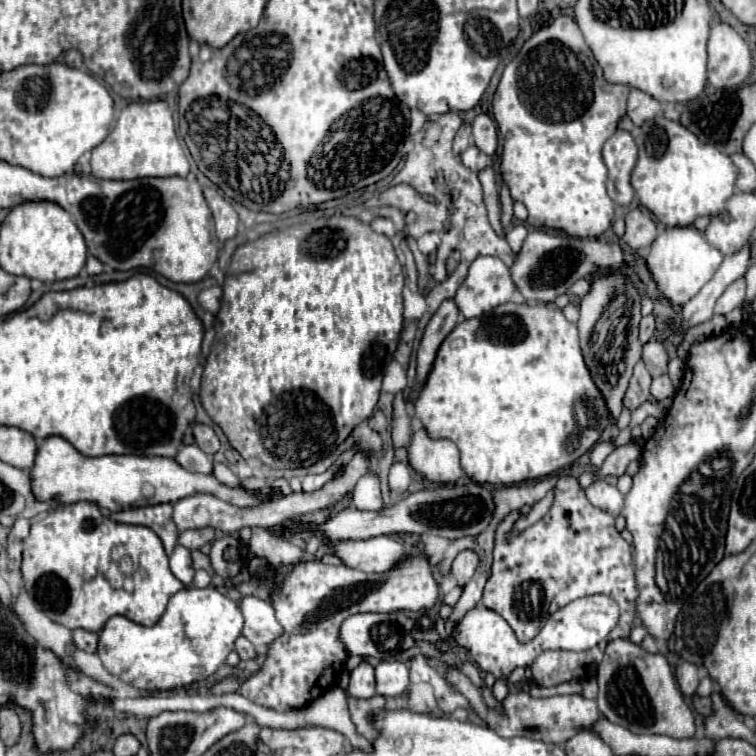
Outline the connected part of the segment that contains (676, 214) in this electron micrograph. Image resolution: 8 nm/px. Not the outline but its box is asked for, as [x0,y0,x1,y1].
[632,116,734,226]

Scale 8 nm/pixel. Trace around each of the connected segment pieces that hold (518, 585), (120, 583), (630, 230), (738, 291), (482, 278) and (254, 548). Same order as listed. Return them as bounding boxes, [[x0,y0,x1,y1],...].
[[482,476,636,644],[22,502,184,632],[624,208,656,250],[714,278,746,314],[454,256,514,318],[248,528,304,566]]

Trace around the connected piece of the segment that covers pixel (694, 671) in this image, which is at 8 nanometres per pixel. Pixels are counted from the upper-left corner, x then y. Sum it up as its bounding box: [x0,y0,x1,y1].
[676,662,698,696]

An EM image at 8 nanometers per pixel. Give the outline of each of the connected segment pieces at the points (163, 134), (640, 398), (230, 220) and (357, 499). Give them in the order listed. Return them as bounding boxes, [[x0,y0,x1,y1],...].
[[92,100,188,180],[624,360,652,412],[204,188,238,242],[352,472,384,512]]

